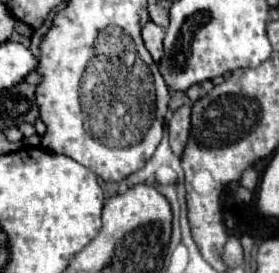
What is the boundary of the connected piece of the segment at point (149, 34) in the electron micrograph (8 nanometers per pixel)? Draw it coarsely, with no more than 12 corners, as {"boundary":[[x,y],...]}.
{"boundary":[[147,22],[141,30],[155,62],[163,56],[163,28]]}

